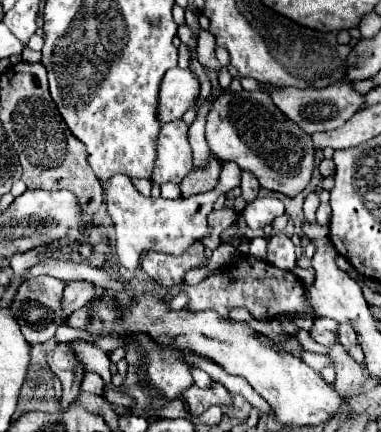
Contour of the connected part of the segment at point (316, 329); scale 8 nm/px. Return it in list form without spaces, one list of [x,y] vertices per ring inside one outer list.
[[[317,318],[313,328],[309,330],[311,338],[319,344],[325,344],[325,346],[331,346],[337,342],[337,334],[335,334],[335,328],[337,328],[337,322],[335,320],[329,320],[329,318]]]

